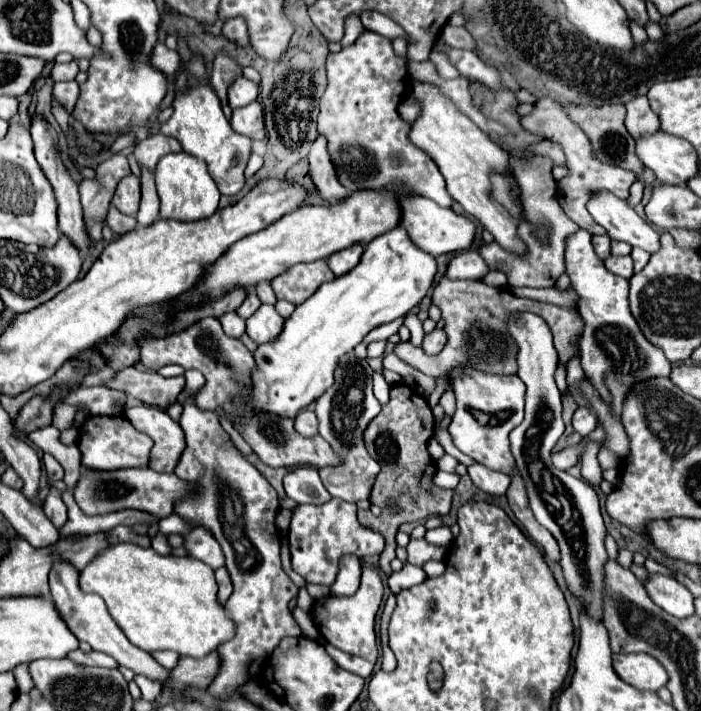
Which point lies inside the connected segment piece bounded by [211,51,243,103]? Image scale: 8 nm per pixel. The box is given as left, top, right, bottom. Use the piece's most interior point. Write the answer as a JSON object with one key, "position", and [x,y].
{"position":[225,69]}

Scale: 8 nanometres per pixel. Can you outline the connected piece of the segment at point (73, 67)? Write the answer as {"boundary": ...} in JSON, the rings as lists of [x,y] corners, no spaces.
{"boundary":[[[75,61],[71,63],[55,63],[53,71],[51,71],[51,79],[53,81],[71,81],[75,79],[75,75],[79,73],[79,67]]]}

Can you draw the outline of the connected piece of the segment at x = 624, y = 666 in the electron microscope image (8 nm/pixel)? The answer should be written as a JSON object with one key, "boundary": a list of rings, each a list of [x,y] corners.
{"boundary":[[[647,653],[613,655],[613,667],[625,683],[629,683],[637,689],[659,691],[669,681],[669,675],[663,669],[663,665]]]}

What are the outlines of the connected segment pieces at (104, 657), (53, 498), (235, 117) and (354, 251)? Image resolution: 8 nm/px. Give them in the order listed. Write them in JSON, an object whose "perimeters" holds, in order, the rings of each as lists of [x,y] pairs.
{"perimeters":[[[[77,649],[75,653],[69,653],[69,659],[79,663],[79,665],[97,665],[97,667],[107,667],[107,669],[117,669],[117,661],[107,655],[107,653],[99,653],[99,651],[89,651],[83,653],[81,649]]],[[[51,485],[51,491],[49,491],[47,499],[43,501],[43,511],[57,529],[67,521],[67,507],[65,507],[65,503],[61,499],[61,491],[57,487],[53,487],[53,485]]],[[[255,101],[247,107],[239,107],[233,109],[231,119],[229,119],[231,127],[235,133],[249,137],[251,141],[261,141],[265,139],[265,125],[263,125],[263,109],[261,105]]],[[[353,245],[349,249],[343,249],[343,251],[335,253],[335,255],[331,255],[327,259],[327,263],[329,263],[331,271],[335,273],[335,277],[341,277],[341,275],[349,273],[361,261],[361,255],[363,255],[363,247],[361,245]]]]}

